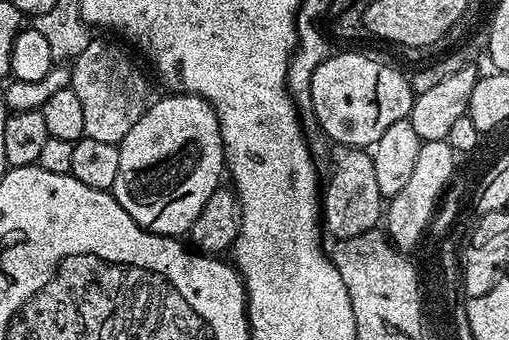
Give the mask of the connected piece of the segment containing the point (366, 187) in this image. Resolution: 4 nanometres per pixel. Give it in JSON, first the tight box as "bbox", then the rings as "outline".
{"bbox":[323,146,383,241],"outline":[[[337,146],[332,152],[333,173],[329,176],[329,185],[323,188],[324,231],[328,235],[330,232],[334,241],[374,231],[383,220],[383,197],[375,178],[372,155],[366,149],[352,146]]]}

